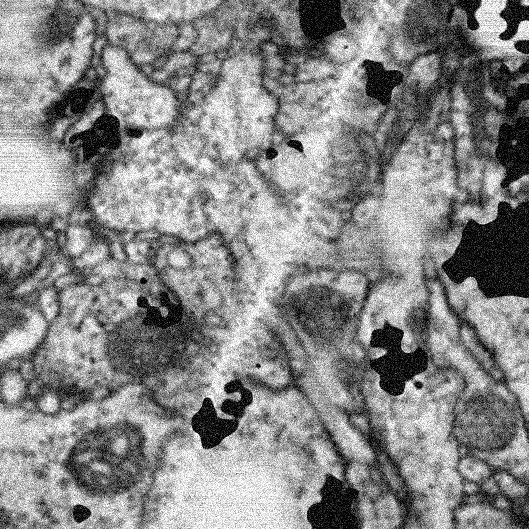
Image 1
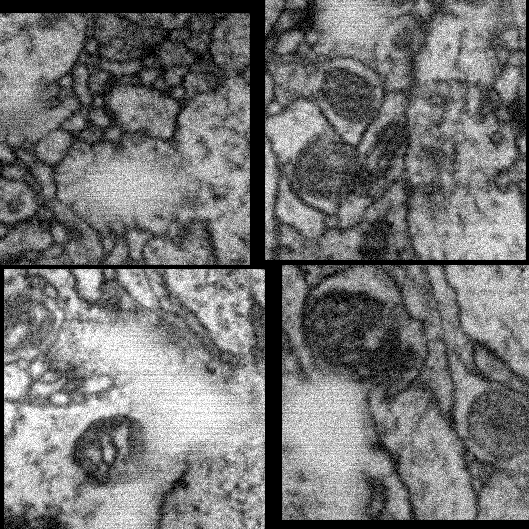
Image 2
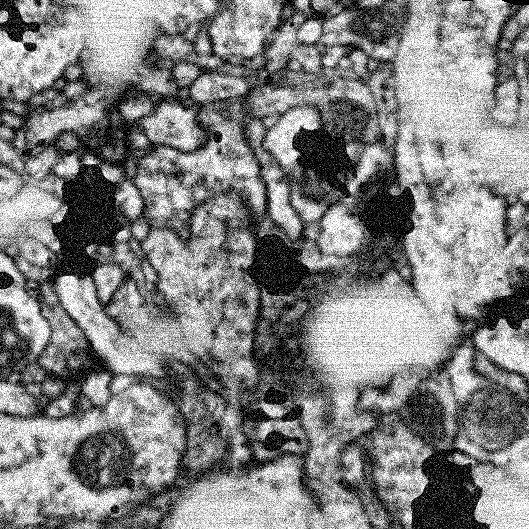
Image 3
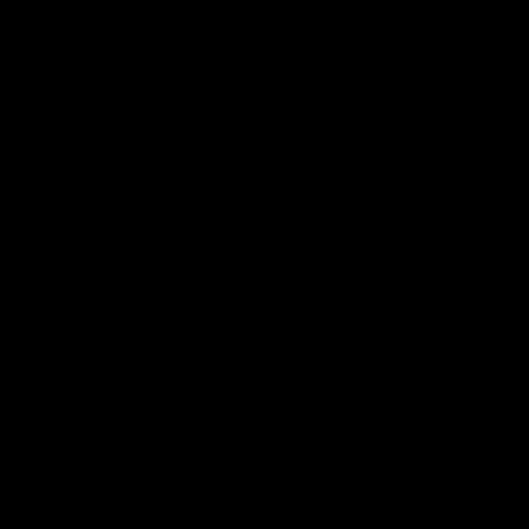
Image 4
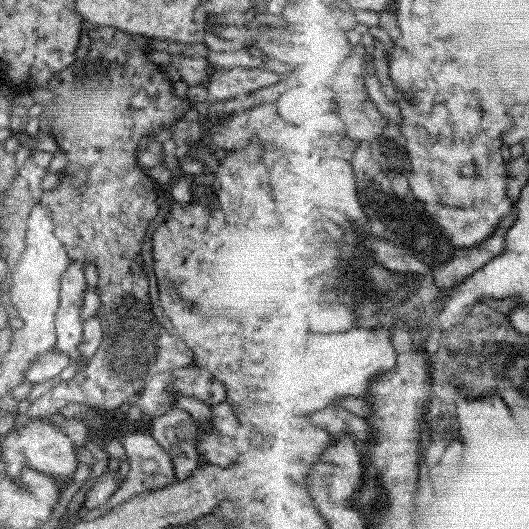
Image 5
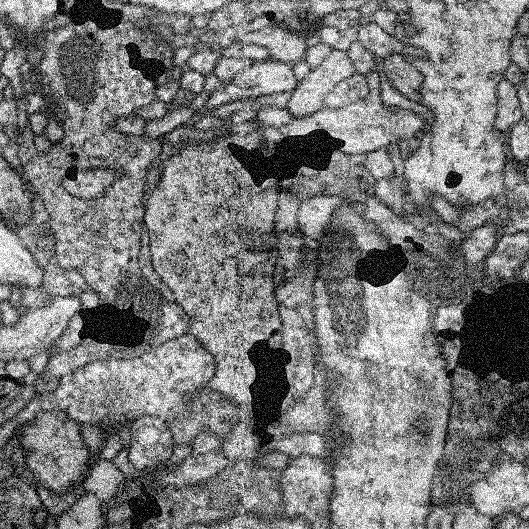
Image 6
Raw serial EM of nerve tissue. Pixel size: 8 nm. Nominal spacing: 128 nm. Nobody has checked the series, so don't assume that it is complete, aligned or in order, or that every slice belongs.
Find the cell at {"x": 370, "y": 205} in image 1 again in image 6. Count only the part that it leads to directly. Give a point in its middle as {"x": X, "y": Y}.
{"x": 314, "y": 216}

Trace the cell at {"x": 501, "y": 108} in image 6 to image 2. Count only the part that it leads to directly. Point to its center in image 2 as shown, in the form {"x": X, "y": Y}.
{"x": 507, "y": 85}

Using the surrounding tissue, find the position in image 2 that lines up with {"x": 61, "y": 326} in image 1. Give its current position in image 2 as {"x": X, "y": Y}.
{"x": 70, "y": 317}

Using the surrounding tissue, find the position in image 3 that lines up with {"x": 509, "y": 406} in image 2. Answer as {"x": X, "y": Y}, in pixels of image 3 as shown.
{"x": 500, "y": 400}

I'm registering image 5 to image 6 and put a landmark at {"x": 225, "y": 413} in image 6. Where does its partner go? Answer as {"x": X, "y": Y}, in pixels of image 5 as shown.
{"x": 227, "y": 443}

